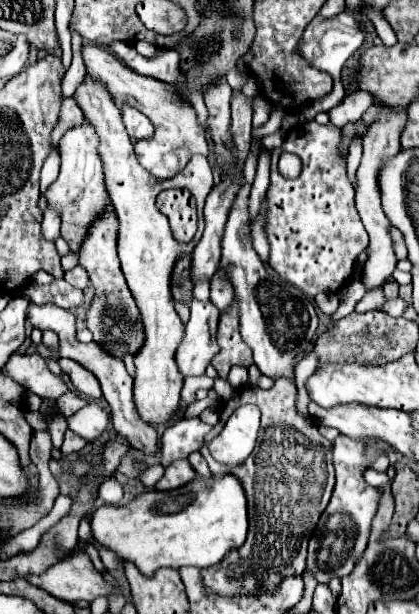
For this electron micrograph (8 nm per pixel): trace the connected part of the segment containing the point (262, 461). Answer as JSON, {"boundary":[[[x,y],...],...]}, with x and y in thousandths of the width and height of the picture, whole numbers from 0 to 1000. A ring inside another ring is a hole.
{"boundary":[[[661,617],[652,634],[642,637],[628,637],[618,630],[580,630],[547,653],[532,653],[523,689],[489,712],[480,741],[499,754],[508,777],[532,777],[547,764],[518,754],[508,744],[494,744],[494,721],[513,708],[523,708],[532,689],[570,660],[609,656],[623,666],[623,699],[613,725],[575,761],[551,764],[556,774],[575,783],[589,806],[589,881],[561,897],[547,897],[518,920],[480,927],[494,966],[551,972],[599,969],[623,956],[632,963],[656,963],[666,943],[685,936],[718,936],[728,930],[733,884],[785,819],[800,790],[800,770],[790,754],[795,725],[776,712],[766,712],[757,695],[737,692],[709,673],[704,643],[704,624],[695,624],[690,617]]]}

